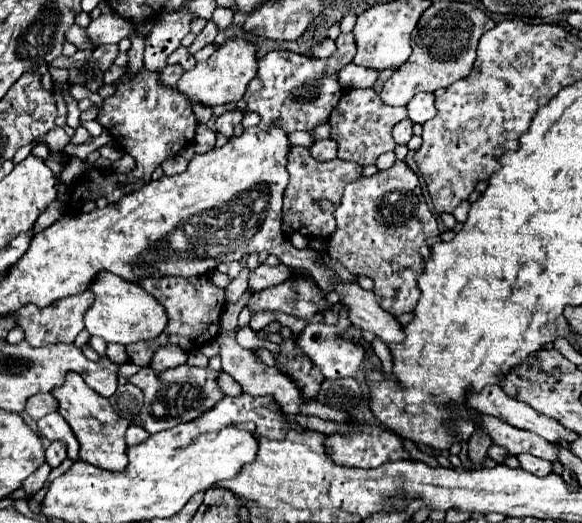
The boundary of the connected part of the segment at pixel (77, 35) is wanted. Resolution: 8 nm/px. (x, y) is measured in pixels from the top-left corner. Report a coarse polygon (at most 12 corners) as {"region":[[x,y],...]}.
{"region":[[75,25],[65,39],[77,49],[95,49],[87,29]]}

